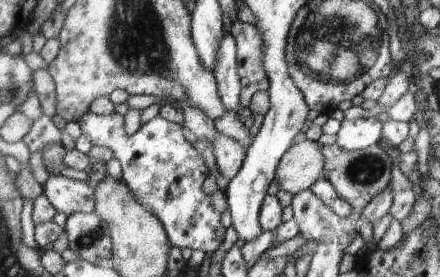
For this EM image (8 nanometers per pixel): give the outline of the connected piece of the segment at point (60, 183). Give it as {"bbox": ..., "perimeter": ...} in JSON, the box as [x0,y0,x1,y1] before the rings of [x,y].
{"bbox":[43,174,95,217],"perimeter":[[[50,174],[44,184],[43,194],[57,212],[67,217],[76,212],[95,212],[94,190],[86,182]]]}

